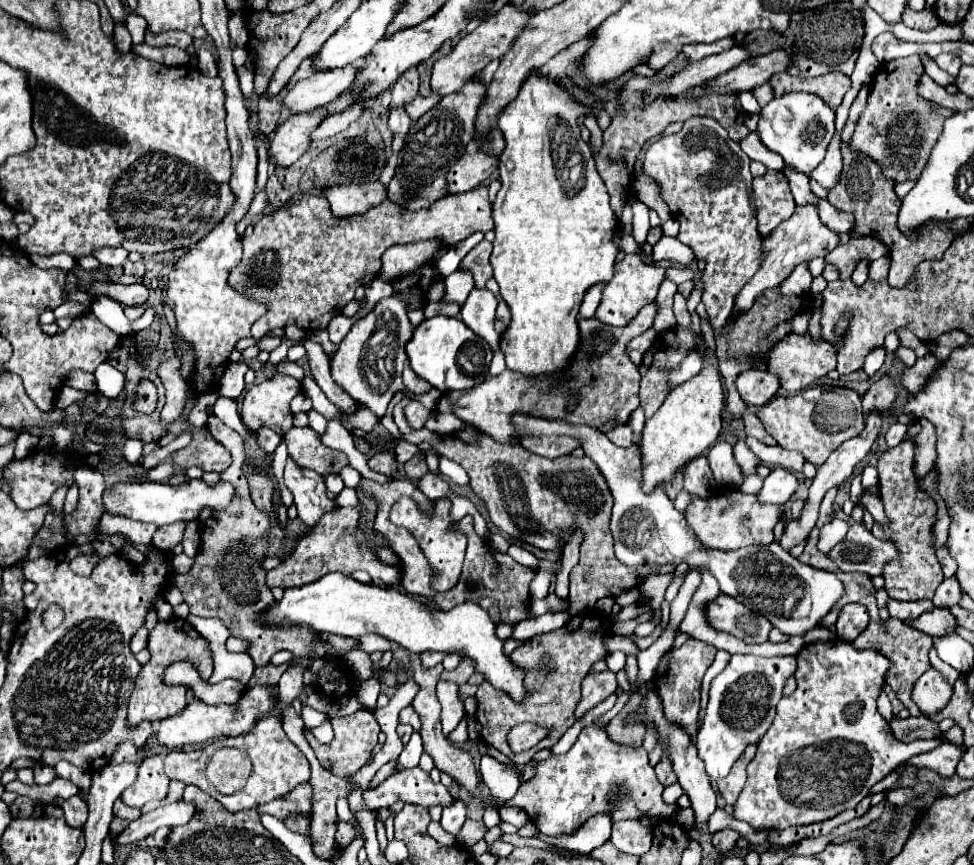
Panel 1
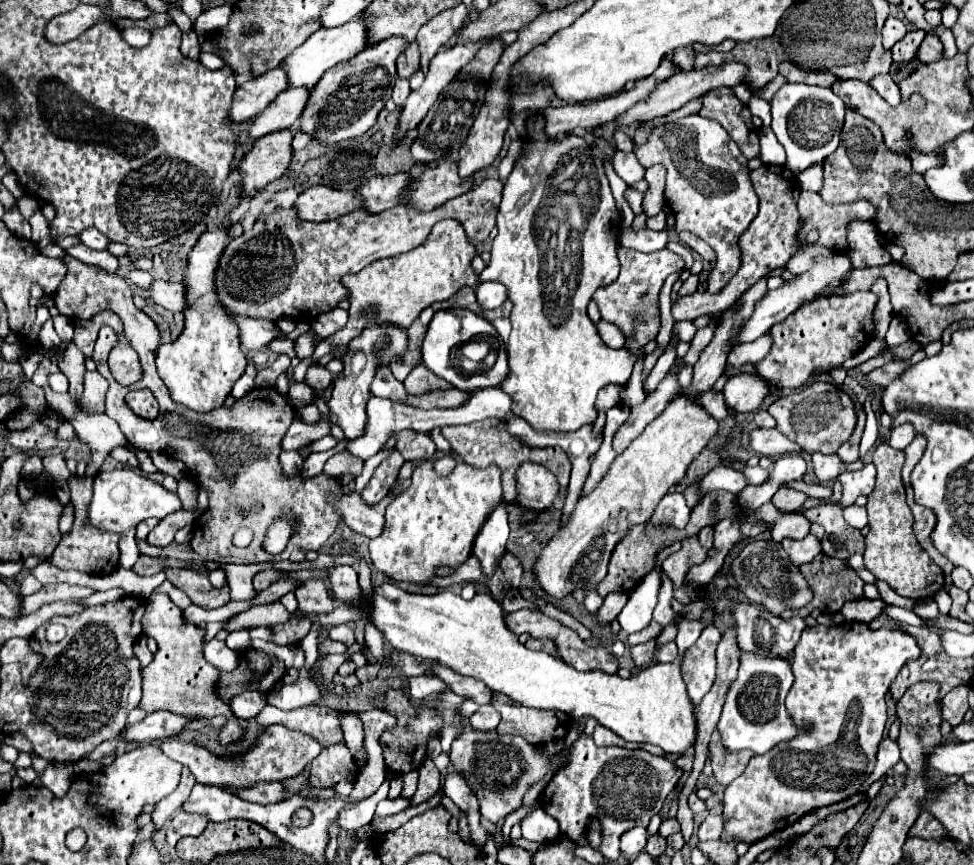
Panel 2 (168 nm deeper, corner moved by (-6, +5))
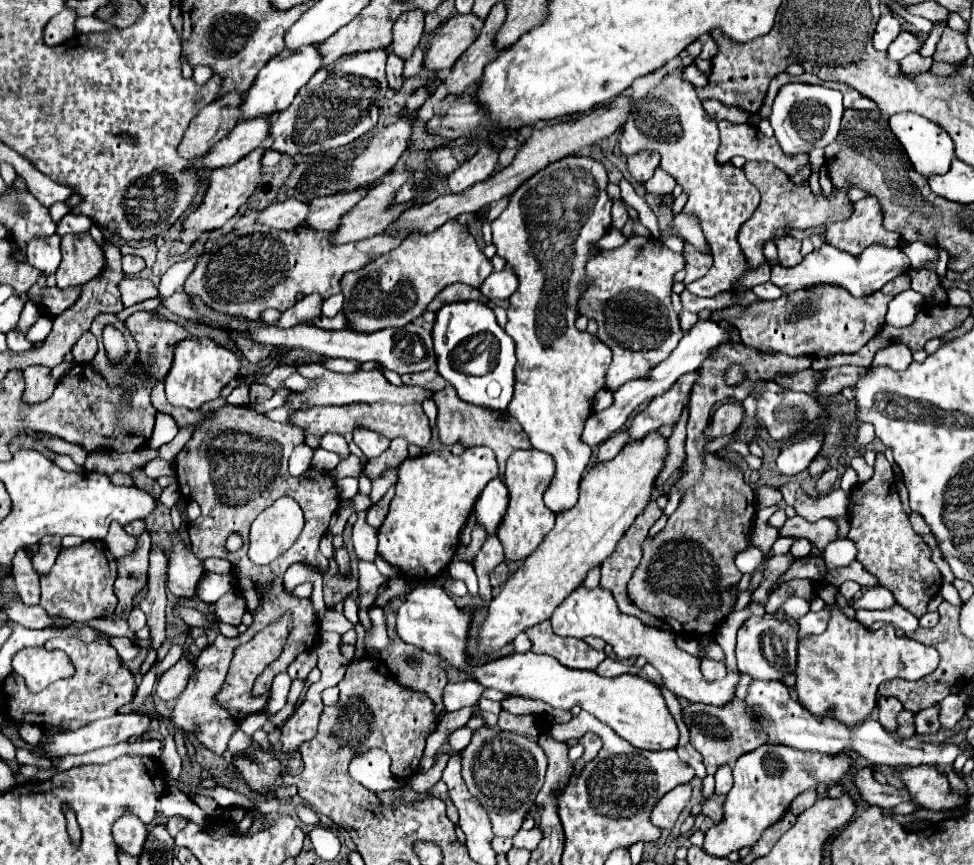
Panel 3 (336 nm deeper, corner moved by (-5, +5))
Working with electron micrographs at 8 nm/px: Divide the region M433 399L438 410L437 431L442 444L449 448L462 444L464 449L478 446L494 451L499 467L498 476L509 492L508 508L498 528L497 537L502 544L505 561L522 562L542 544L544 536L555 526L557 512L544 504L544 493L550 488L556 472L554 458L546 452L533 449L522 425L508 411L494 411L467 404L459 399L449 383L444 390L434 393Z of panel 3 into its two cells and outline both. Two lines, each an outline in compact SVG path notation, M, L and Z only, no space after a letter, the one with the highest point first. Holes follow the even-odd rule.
M447 383L444 390L434 393L434 402L437 406L437 431L442 444L452 447L462 444L464 449L472 447L487 447L494 451L499 467L499 477L505 481L505 466L508 458L517 450L533 449L532 443L522 425L514 419L508 411L494 411L491 408L481 408L474 404L467 404L459 399L455 389Z
M517 450L508 458L504 481L509 492L508 508L502 519L502 525L497 531L497 537L500 539L505 554L505 561L522 562L538 548L539 544L542 544L544 536L555 526L557 512L548 509L544 504L544 493L550 488L555 472L554 458L540 450Z

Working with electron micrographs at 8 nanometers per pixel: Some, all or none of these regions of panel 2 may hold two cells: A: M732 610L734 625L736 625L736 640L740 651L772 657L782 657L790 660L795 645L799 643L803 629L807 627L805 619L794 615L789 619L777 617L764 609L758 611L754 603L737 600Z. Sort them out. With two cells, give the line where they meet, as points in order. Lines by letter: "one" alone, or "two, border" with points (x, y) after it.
A: one

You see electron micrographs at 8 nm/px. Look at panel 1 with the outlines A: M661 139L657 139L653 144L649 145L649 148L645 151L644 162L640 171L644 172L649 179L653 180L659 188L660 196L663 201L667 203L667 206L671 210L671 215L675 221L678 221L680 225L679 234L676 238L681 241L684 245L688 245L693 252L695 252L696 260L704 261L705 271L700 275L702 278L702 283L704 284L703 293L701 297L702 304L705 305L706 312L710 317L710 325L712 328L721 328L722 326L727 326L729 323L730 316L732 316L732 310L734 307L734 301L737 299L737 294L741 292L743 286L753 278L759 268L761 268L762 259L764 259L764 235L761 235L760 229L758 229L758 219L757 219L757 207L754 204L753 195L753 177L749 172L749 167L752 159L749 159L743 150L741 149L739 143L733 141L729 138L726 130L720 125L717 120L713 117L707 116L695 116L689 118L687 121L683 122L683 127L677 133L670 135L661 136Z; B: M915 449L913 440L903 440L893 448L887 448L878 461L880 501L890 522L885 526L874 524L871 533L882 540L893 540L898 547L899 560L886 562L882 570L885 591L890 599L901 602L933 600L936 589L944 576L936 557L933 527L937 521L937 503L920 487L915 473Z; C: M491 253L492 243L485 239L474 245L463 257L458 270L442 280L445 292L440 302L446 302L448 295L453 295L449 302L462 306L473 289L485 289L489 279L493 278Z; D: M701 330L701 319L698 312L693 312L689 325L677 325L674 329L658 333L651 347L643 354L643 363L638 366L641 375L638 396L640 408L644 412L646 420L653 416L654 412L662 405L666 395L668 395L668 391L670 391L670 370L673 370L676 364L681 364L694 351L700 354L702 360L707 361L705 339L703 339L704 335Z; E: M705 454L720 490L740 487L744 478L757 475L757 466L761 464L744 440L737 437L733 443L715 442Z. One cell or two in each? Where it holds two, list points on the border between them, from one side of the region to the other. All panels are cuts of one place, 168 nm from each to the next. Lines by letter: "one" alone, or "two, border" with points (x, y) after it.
A: one
B: one
C: two, border (458, 270), (466, 270), (472, 276), (474, 288)
D: one
E: two, border (732, 443), (732, 454), (740, 469), (740, 473), (744, 477)

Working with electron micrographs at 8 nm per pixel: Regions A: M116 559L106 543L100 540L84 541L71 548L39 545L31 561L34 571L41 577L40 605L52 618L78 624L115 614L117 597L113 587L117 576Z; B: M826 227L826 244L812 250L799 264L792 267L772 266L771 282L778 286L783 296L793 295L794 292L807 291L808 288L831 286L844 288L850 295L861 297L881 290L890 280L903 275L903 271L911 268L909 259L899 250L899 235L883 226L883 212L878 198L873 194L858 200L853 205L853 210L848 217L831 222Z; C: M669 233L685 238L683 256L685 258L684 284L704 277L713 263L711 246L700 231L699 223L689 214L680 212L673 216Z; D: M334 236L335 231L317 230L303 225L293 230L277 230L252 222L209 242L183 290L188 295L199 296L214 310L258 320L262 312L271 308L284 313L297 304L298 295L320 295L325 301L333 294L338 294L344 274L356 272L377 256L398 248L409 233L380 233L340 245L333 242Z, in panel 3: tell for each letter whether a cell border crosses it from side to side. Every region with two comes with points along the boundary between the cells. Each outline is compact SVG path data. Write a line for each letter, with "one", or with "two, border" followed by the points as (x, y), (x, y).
A: two, border (60, 547), (49, 571), (40, 576)
B: two, border (826, 243), (831, 243), (851, 254), (858, 254), (873, 244), (897, 247)
C: two, border (685, 243), (689, 242), (702, 253), (709, 254)
D: one

